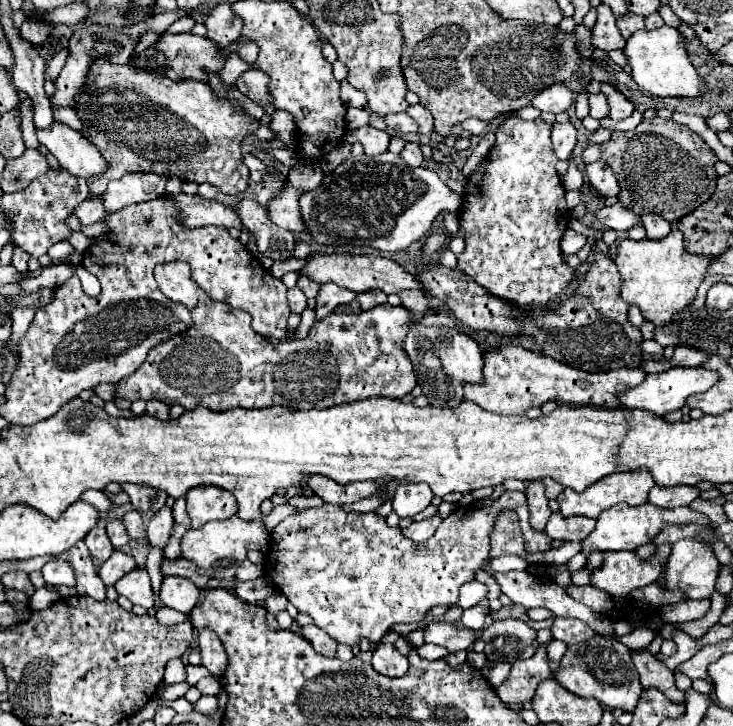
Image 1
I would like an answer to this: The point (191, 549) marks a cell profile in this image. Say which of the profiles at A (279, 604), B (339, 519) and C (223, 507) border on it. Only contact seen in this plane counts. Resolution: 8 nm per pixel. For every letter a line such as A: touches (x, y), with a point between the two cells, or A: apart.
A: apart
B: touches (268, 544)
C: touches (213, 520)

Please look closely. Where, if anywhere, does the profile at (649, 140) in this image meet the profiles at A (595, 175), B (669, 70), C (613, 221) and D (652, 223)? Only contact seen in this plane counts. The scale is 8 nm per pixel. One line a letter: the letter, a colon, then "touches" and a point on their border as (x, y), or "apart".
A: touches (612, 172)
B: apart
C: touches (629, 207)
D: touches (659, 215)

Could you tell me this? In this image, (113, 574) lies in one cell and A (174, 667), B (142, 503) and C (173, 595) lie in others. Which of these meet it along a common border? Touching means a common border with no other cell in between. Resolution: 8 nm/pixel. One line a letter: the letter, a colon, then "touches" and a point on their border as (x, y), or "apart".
A: apart
B: apart
C: apart

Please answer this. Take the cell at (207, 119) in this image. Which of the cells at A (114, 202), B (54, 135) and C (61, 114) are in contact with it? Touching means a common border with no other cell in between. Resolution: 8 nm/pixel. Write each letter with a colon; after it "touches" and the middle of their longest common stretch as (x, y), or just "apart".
A: touches (130, 173)
B: touches (99, 153)
C: touches (79, 119)

